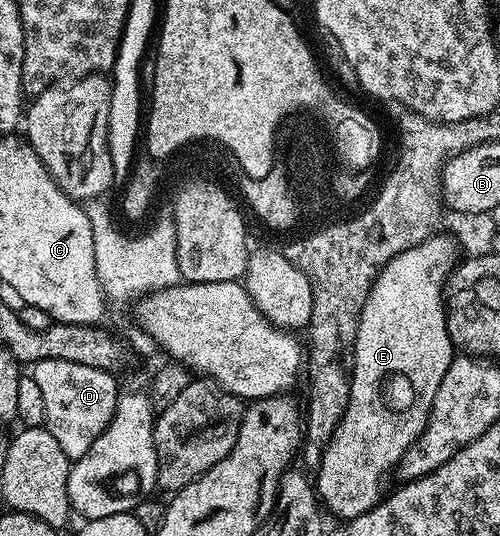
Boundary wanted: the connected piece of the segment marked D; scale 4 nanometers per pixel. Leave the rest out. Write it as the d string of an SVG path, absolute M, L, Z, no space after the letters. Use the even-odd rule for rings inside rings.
M44 360L32 365L31 374L35 378L35 383L39 385L39 391L43 394L43 407L47 409L47 418L44 427L59 442L63 454L69 456L70 461L83 458L87 450L91 450L91 442L107 430L107 426L113 421L119 387L117 388L117 376L112 372L104 372L95 366L83 366L79 362L63 362L62 360Z

